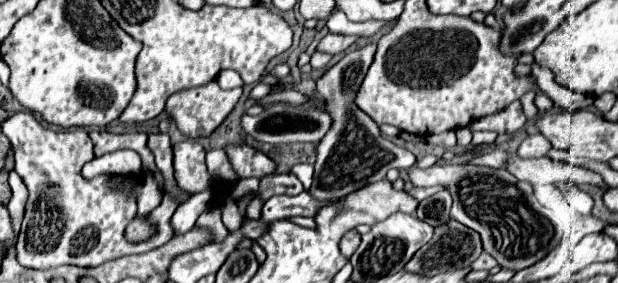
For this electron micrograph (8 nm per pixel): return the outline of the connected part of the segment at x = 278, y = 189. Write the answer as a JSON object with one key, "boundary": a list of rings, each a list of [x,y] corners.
{"boundary":[[[274,173],[264,179],[260,179],[260,197],[266,201],[272,195],[300,195],[302,183],[296,179],[294,173]]]}

